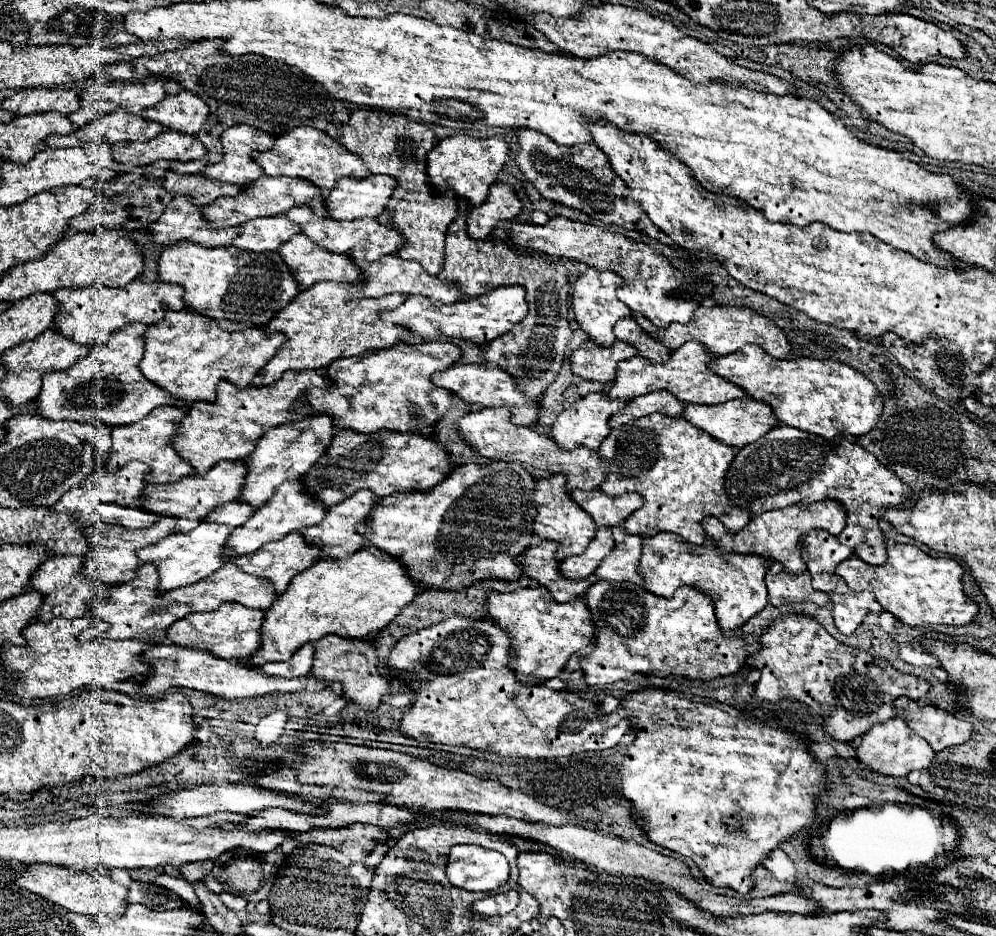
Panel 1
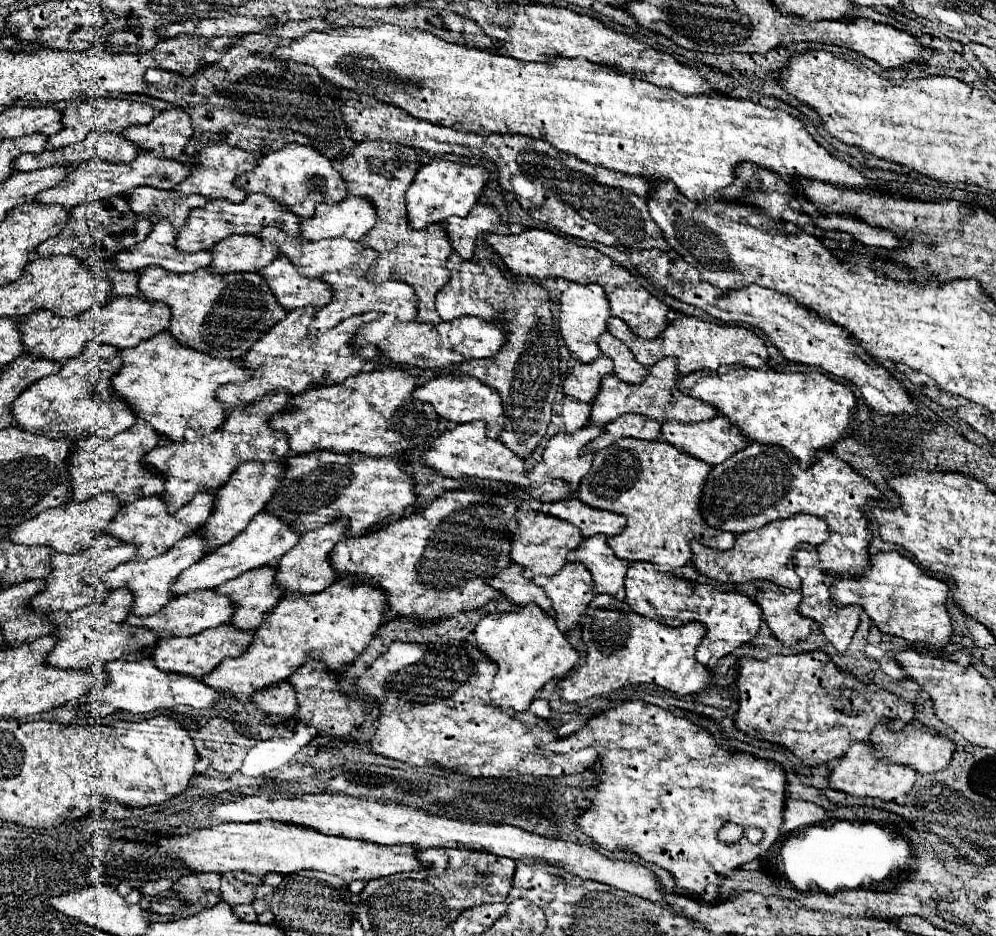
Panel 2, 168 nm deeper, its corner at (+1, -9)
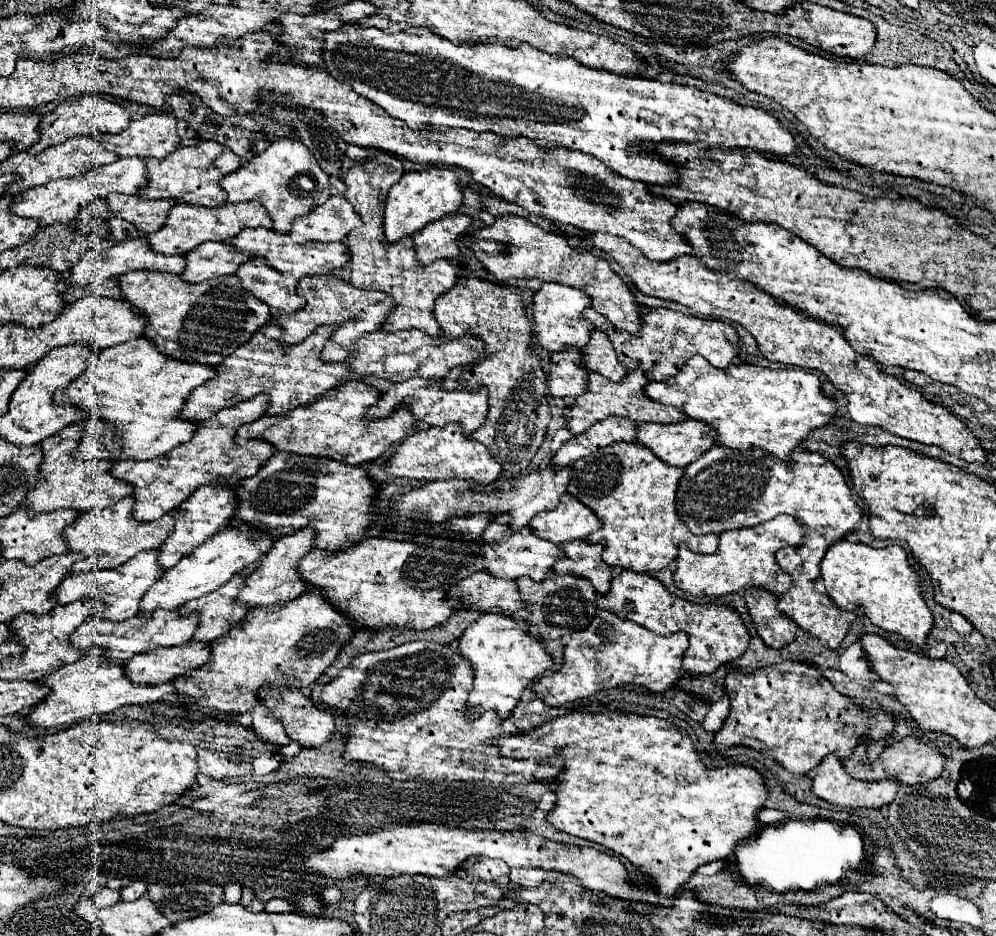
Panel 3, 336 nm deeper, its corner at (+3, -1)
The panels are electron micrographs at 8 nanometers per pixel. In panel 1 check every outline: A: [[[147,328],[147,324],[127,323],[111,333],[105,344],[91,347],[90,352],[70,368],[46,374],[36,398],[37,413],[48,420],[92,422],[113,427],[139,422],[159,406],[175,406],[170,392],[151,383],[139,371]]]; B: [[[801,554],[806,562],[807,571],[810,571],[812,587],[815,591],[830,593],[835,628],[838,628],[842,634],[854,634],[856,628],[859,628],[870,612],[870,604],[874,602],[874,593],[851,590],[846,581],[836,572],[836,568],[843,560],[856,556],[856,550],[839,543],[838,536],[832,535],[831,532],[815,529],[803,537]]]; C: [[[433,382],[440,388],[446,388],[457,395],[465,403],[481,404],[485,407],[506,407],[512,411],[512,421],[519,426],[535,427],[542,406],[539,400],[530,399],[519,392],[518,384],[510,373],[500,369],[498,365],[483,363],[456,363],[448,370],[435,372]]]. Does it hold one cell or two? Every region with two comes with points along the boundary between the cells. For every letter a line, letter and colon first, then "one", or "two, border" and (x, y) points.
A: one
B: one
C: one

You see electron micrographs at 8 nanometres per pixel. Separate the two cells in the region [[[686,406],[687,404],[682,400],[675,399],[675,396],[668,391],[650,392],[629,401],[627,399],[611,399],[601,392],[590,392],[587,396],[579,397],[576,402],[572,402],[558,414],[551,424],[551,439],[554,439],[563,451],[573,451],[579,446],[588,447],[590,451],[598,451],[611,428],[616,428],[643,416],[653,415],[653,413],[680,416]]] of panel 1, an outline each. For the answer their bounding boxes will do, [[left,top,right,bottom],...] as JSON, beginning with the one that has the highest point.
[[610,391,687,428],[551,392,628,451]]

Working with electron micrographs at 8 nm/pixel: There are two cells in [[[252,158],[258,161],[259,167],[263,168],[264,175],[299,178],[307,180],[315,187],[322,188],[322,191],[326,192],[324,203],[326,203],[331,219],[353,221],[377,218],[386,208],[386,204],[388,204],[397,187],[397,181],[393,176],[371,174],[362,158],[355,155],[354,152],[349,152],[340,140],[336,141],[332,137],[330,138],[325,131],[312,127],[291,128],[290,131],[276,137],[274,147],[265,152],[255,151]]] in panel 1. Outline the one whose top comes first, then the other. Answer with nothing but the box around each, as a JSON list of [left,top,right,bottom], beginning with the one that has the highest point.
[[252,126,371,192],[324,176,397,221]]

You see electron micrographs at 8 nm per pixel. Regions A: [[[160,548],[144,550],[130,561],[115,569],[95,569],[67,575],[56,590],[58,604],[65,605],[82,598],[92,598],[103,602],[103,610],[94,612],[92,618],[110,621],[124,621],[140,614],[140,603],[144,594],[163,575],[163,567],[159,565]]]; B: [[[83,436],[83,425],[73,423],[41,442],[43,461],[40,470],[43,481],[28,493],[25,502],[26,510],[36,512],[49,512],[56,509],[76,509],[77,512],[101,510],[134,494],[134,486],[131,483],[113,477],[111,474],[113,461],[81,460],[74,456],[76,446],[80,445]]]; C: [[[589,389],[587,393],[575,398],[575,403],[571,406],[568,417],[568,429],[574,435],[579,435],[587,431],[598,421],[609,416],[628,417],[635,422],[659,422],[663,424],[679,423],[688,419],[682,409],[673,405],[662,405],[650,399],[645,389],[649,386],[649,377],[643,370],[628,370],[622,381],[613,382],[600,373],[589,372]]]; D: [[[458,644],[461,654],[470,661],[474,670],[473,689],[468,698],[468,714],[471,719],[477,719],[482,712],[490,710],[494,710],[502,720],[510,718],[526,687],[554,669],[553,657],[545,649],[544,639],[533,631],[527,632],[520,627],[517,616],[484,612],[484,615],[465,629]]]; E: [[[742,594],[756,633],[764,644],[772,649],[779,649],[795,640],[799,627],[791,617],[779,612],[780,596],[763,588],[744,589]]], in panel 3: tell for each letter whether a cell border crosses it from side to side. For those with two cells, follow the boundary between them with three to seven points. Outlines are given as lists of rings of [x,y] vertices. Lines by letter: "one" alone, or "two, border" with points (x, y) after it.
A: one
B: one
C: one
D: one
E: one

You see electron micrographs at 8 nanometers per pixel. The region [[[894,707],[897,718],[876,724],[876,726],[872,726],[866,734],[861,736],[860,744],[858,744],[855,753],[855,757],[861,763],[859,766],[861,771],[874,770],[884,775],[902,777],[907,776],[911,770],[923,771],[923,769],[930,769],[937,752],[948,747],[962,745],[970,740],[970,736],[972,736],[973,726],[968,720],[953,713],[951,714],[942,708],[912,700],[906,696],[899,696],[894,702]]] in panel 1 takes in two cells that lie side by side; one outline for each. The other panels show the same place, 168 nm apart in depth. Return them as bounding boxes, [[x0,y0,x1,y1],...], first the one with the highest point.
[[894,696,973,752],[855,717,937,777]]

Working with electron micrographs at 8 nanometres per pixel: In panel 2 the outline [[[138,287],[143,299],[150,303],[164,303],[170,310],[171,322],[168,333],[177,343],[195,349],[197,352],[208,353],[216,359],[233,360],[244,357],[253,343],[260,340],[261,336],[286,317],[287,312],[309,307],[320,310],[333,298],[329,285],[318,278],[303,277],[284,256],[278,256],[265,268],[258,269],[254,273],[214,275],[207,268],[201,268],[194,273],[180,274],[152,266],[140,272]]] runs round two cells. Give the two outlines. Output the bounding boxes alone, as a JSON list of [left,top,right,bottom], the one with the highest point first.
[[256,256,333,312],[139,267,287,360]]

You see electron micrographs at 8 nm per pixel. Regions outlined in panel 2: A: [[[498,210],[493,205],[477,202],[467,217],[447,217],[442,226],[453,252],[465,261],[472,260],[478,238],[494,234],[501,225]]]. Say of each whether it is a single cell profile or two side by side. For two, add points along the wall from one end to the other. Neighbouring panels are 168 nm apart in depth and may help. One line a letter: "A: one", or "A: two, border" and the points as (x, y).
A: one

